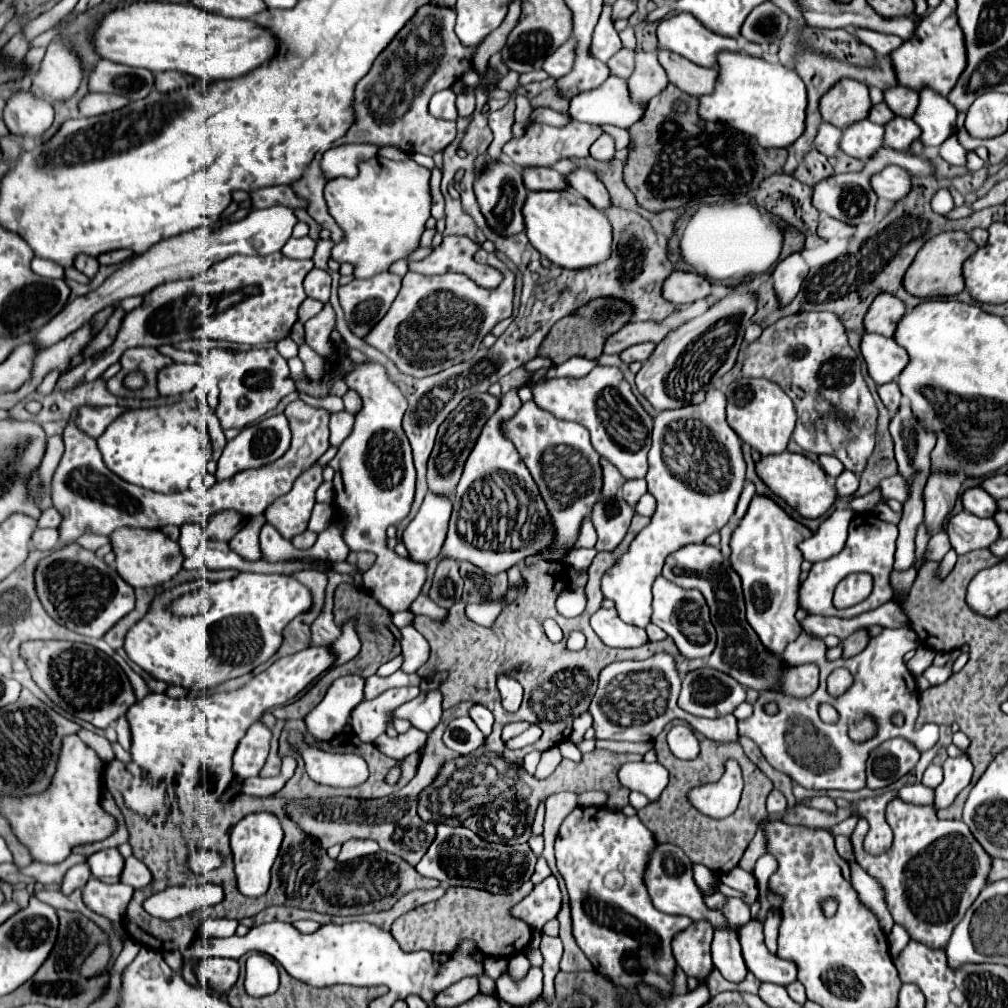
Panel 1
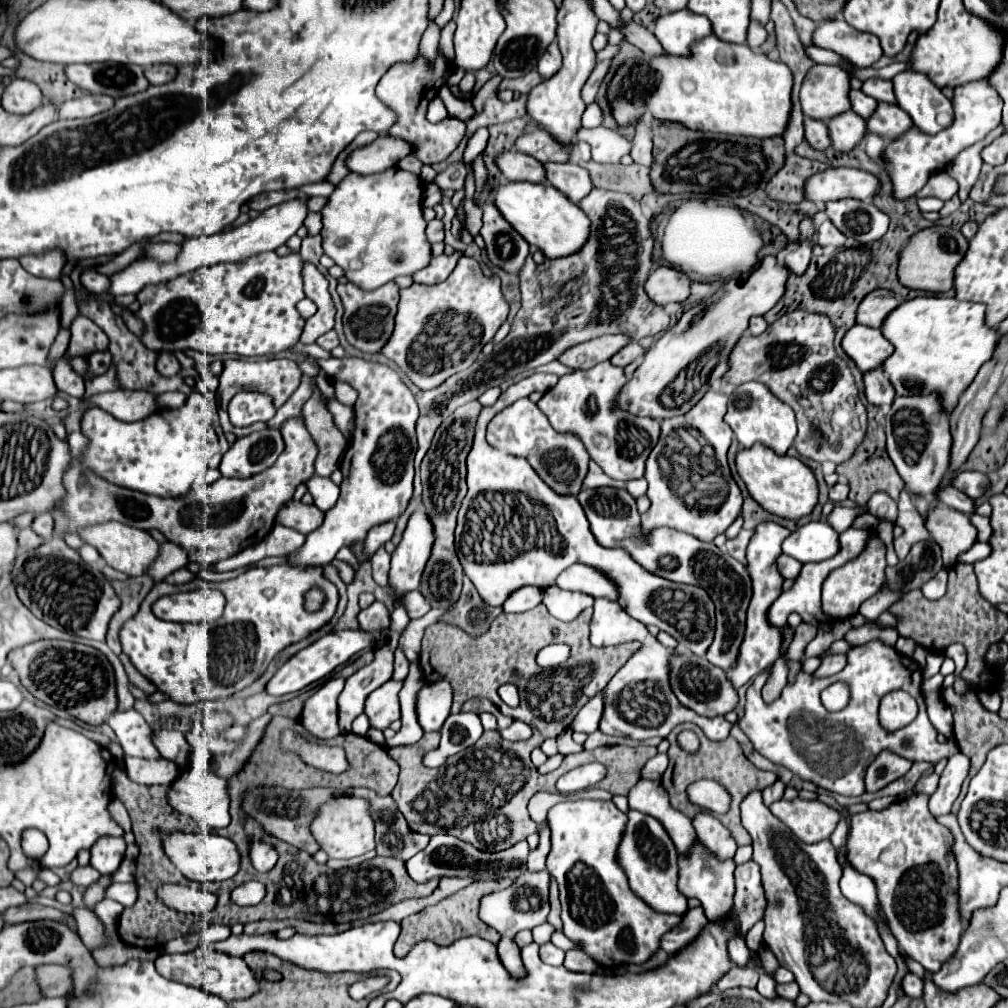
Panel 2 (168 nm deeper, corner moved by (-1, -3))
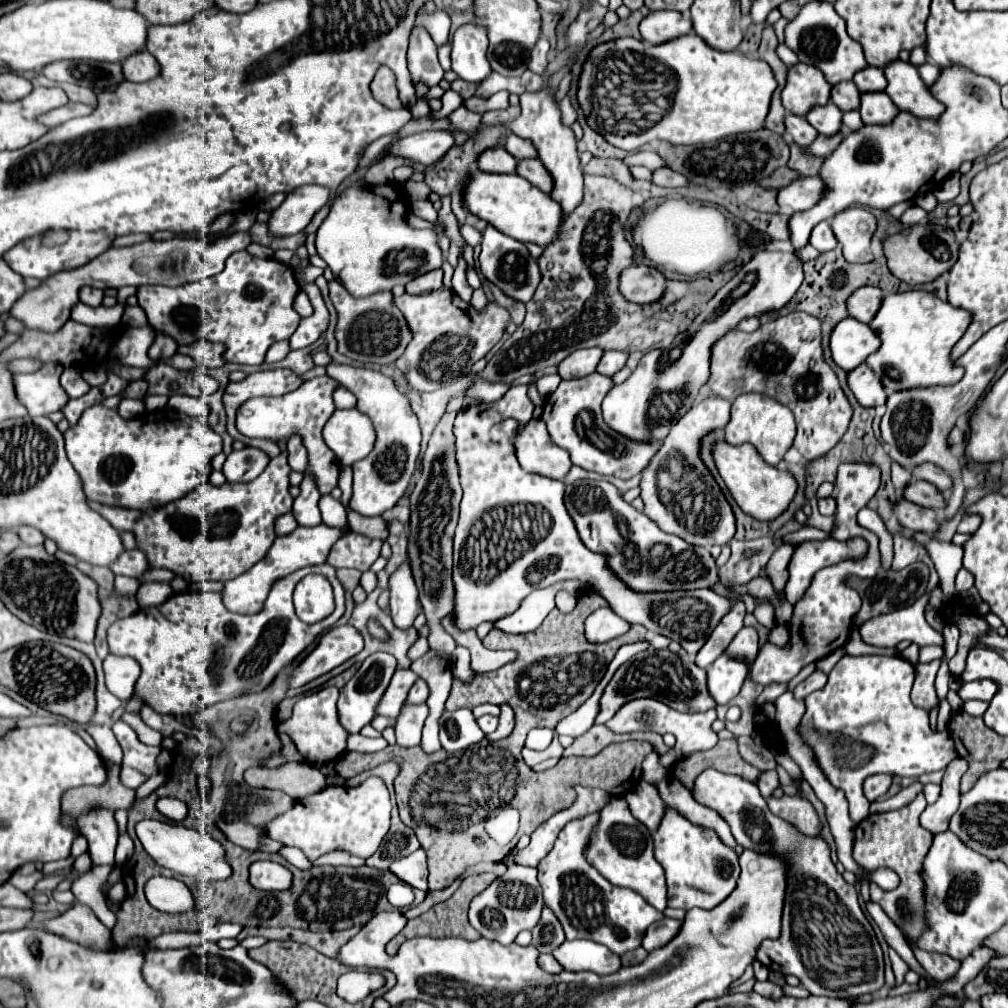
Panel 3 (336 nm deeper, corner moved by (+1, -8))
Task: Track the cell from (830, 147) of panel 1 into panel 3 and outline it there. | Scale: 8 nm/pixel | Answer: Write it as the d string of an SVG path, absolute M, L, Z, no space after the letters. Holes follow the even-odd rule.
M788 115L786 117L786 131L792 135L792 139L800 145L800 147L808 147L816 141L816 129L804 121L804 117L798 117L798 115Z

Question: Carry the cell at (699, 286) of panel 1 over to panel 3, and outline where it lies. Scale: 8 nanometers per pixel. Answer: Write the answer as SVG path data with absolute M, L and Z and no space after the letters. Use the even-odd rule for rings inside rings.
M632 265L628 271L620 275L620 293L628 297L628 301L650 305L662 299L666 291L666 277L648 265Z

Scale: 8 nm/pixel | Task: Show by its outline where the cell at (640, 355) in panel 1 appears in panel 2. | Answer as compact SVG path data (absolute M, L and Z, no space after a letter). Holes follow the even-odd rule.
M632 342L632 344L626 344L622 350L618 350L618 352L610 358L610 362L612 362L614 366L624 368L624 366L628 366L632 360L636 360L636 358L642 356L642 354L644 354L642 346L640 346L638 342Z

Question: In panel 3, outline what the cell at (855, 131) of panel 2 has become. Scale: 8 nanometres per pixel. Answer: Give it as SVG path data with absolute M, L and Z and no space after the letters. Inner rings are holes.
M828 103L820 109L812 109L812 113L808 113L806 119L824 137L832 137L832 135L840 133L840 129L842 129L842 113L832 103Z

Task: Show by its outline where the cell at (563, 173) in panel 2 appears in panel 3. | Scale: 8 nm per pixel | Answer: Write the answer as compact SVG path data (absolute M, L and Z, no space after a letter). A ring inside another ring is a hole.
M522 159L522 161L518 161L516 173L522 175L524 179L528 179L534 187L538 187L544 193L550 193L554 189L552 175L548 173L548 169L542 165L540 159Z

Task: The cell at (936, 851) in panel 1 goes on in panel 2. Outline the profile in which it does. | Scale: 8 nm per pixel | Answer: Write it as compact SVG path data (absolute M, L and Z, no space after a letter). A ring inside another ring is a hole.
M912 794L884 810L852 816L848 862L874 880L898 946L930 972L938 972L954 956L964 932L958 914L958 870L950 846L952 834L928 812L926 794Z

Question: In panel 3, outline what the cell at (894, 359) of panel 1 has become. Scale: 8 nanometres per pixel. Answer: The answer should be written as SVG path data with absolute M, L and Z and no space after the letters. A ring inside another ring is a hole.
M846 317L840 321L840 325L836 325L830 337L830 349L834 363L844 371L850 371L862 365L868 355L880 349L880 339L870 329L870 325Z

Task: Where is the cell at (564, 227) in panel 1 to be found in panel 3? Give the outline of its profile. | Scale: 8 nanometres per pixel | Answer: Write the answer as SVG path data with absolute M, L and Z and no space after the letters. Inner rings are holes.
M476 171L470 177L470 185L464 195L464 207L508 237L514 237L522 243L536 243L540 247L554 243L560 237L564 223L560 205L556 205L556 201L548 193L536 189L520 175L490 175Z

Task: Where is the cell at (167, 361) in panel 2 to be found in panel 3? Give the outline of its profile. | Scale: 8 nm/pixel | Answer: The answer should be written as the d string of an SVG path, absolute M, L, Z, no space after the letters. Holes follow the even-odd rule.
M156 333L156 341L148 349L148 357L152 361L166 361L176 353L176 349L178 349L176 341L172 341L170 337L160 337L160 333Z

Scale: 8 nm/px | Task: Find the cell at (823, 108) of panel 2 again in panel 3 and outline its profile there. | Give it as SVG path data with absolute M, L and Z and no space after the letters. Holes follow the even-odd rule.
M798 63L788 71L788 83L782 93L782 103L794 115L806 115L814 107L830 103L832 85L826 81L820 69Z

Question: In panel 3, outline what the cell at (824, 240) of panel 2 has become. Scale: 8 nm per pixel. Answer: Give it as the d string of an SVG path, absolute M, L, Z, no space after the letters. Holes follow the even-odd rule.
M822 221L822 223L818 223L814 227L812 237L810 237L810 245L814 245L820 253L822 251L830 251L830 249L836 247L836 237L834 237L828 221Z

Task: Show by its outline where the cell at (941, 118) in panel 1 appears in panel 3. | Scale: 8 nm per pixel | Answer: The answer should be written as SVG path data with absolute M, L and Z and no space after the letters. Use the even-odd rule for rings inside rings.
M894 61L884 69L884 75L888 79L886 93L900 111L906 111L918 119L940 119L944 105L928 91L914 65Z

